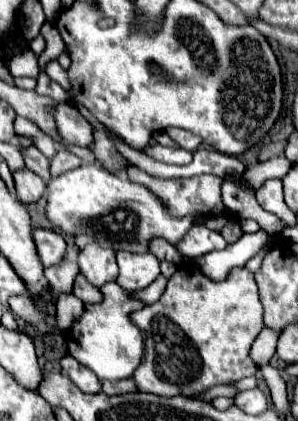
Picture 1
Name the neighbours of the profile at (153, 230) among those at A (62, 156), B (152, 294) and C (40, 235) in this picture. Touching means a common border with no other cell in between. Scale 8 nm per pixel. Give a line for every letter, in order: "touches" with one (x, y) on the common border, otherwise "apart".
A: touches (68, 170)
B: apart
C: touches (61, 233)

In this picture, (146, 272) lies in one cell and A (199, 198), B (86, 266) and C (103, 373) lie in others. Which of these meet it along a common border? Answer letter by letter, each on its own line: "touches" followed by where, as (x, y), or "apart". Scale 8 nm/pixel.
A: apart
B: touches (117, 266)
C: touches (122, 287)

